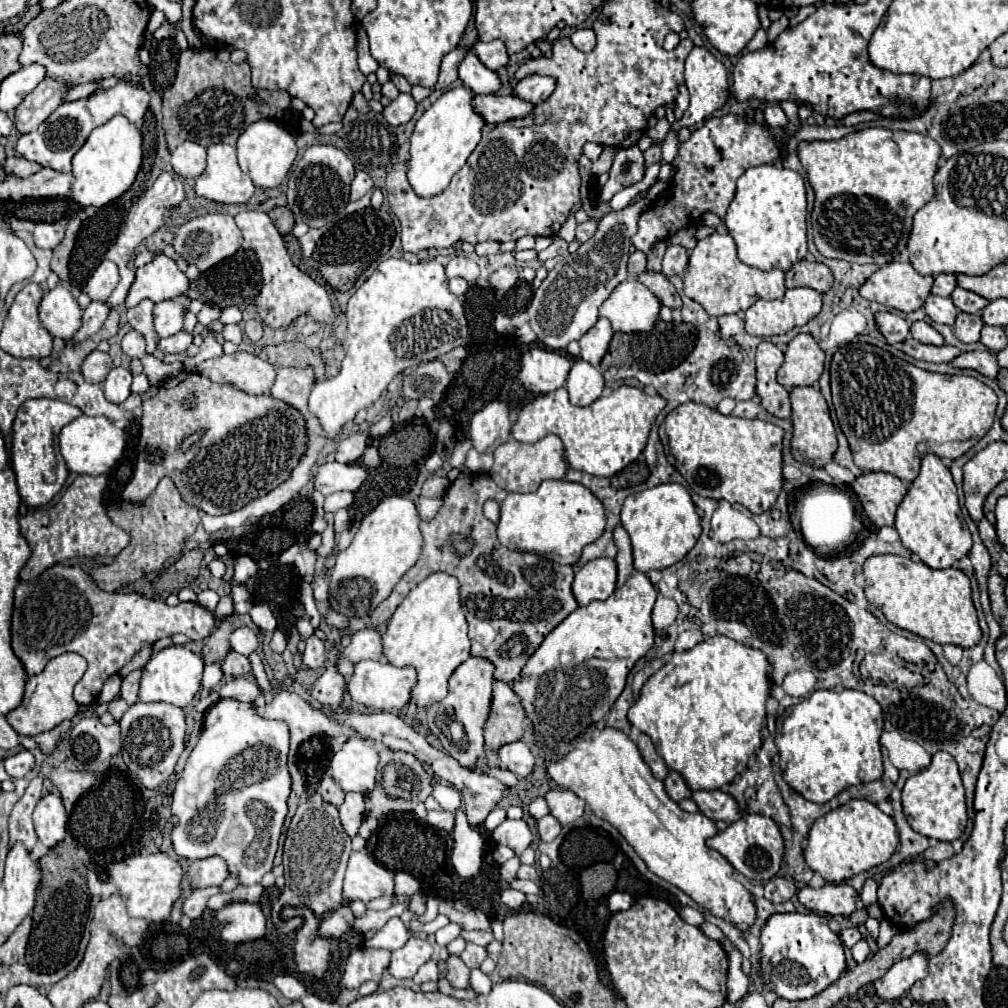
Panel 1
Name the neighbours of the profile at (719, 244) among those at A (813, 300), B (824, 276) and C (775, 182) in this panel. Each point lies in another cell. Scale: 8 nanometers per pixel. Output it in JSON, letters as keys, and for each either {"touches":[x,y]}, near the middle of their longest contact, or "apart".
{"A":{"touches":[765,299]},"B":{"touches":[784,280]},"C":{"touches":[744,262]}}

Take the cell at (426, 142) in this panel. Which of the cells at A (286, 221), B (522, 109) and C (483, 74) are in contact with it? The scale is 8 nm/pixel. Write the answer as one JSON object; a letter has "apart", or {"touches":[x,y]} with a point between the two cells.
{"A":"apart","B":{"touches":[477,110]},"C":{"touches":[469,88]}}

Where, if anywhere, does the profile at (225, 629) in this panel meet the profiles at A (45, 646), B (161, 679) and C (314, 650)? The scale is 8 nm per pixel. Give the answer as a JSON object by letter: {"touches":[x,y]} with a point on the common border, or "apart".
{"A":{"touches":[210,633]},"B":{"touches":[202,660]},"C":"apart"}

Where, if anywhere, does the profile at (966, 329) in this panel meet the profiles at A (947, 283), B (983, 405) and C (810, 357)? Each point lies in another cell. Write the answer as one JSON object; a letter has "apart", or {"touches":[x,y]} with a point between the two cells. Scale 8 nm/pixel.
{"A":"apart","B":"apart","C":"apart"}

